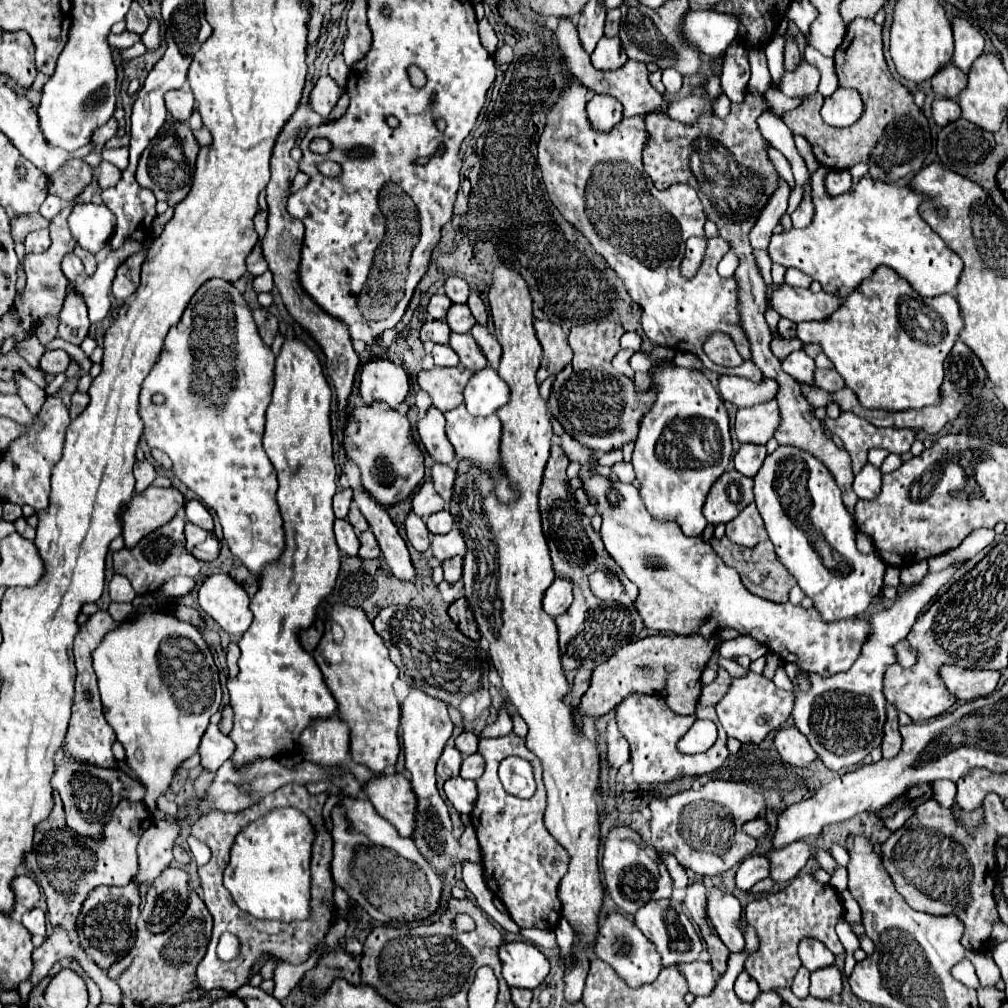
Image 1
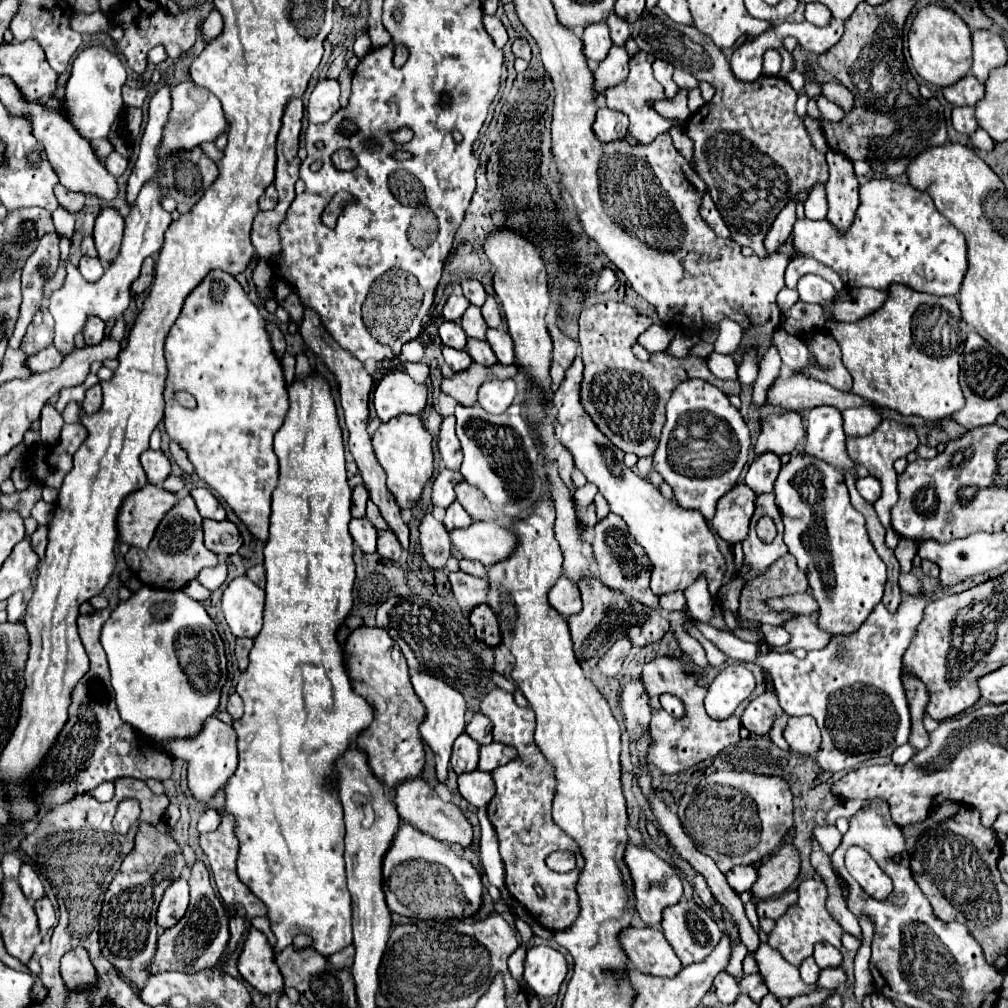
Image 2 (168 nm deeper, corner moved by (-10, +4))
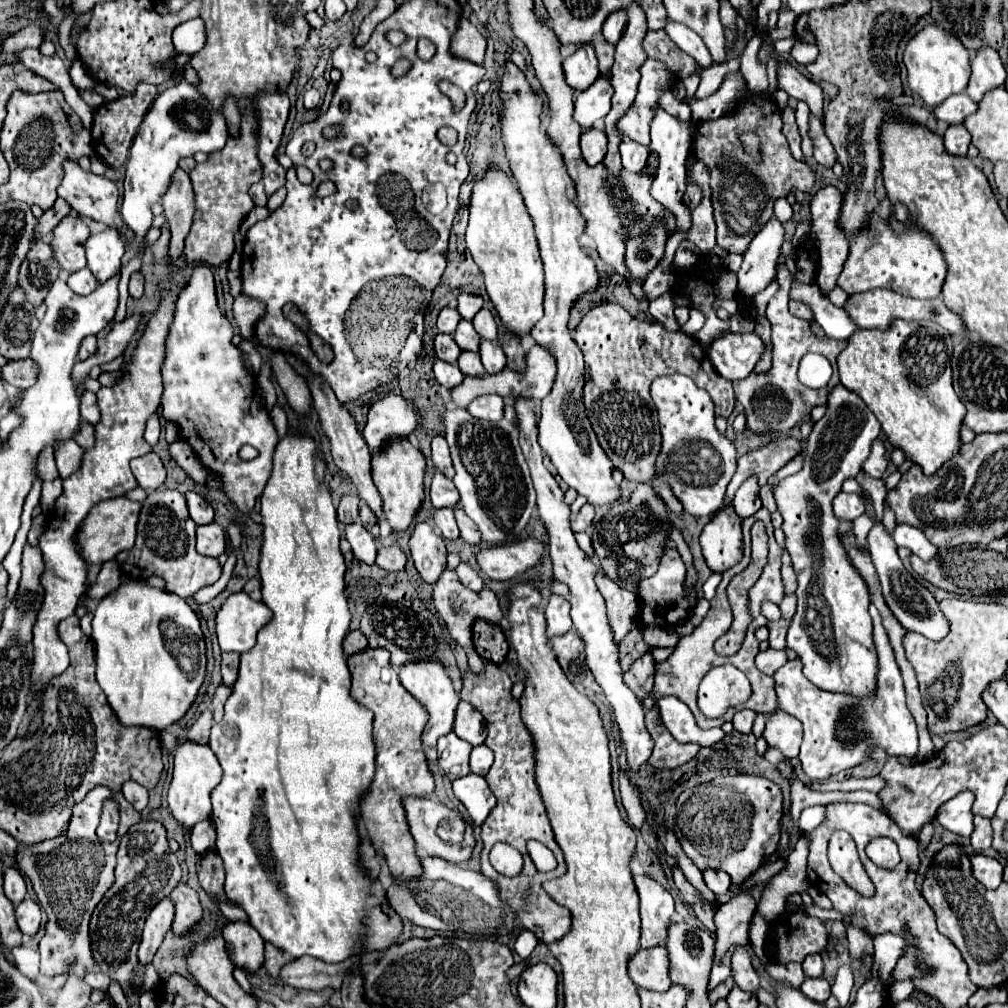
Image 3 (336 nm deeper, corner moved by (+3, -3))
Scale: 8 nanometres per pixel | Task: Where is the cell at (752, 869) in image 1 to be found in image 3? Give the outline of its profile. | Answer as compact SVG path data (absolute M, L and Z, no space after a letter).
M704 869L702 871L704 883L710 891L714 891L716 895L722 895L728 891L730 887L730 875L726 875L726 871L718 871L718 869Z

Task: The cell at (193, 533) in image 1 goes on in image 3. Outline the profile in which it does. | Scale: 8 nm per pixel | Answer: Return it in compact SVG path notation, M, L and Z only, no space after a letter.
M208 523L196 529L196 549L206 557L220 557L226 551L226 533L220 525Z

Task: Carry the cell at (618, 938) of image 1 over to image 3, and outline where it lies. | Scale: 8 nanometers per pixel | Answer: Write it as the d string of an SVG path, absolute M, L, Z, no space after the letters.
M652 947L652 949L640 949L628 965L630 979L634 985L650 991L666 991L670 989L672 981L668 977L668 951L666 947Z

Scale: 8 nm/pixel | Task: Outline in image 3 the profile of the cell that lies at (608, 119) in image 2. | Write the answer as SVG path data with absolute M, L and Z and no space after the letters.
M590 129L584 131L580 137L580 149L582 149L582 157L588 165L598 165L602 163L602 159L606 157L606 133L598 131L598 129Z

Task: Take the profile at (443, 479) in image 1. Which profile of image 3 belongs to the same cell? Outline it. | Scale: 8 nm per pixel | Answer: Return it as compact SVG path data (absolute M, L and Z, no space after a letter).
M454 509L454 513L456 513L458 527L460 527L460 537L462 537L468 545L480 545L480 543L482 543L480 531L478 531L478 527L472 523L472 519L470 519L462 509Z

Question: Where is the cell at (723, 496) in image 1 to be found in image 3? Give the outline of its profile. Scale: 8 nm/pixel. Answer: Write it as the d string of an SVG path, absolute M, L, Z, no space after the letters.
M724 507L716 513L716 517L704 527L700 535L702 553L706 559L706 565L712 573L724 573L726 569L734 567L742 559L742 519L734 513L734 507Z

